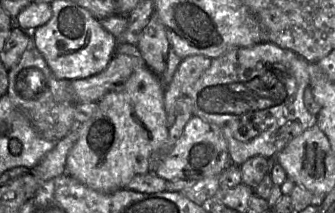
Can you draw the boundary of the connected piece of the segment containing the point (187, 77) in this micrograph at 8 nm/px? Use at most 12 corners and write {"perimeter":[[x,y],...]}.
{"perimeter":[[209,57],[181,60],[172,81],[164,89],[169,128],[175,121],[177,99],[210,67]]}

